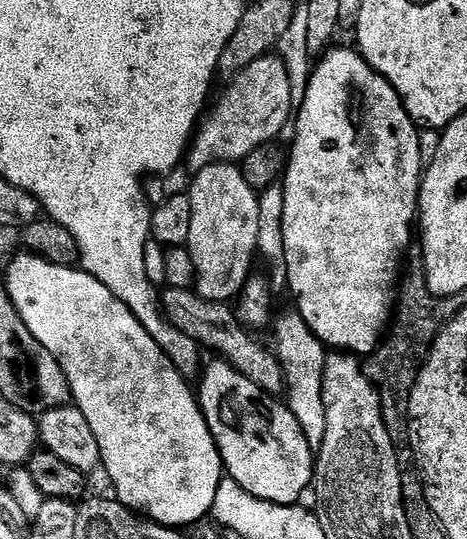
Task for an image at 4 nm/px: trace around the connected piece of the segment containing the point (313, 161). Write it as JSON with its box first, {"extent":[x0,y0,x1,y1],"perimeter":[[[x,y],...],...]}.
{"extent":[281,47,424,358],"perimeter":[[[331,47],[317,61],[316,67],[310,74],[310,85],[301,97],[300,107],[296,112],[296,123],[293,125],[293,128],[295,127],[294,145],[288,148],[284,183],[281,185],[284,194],[284,214],[282,215],[284,258],[286,259],[284,273],[286,272],[286,280],[290,283],[290,292],[294,295],[293,307],[304,318],[304,322],[308,322],[312,334],[316,334],[316,338],[325,344],[327,349],[341,350],[358,358],[366,358],[382,343],[396,308],[396,293],[400,283],[400,273],[404,268],[402,255],[410,244],[410,223],[413,225],[418,215],[418,192],[422,188],[424,167],[420,158],[419,125],[415,124],[414,119],[406,113],[402,97],[398,95],[397,90],[363,58],[361,52],[353,47],[350,47],[351,49],[338,47]]]}

